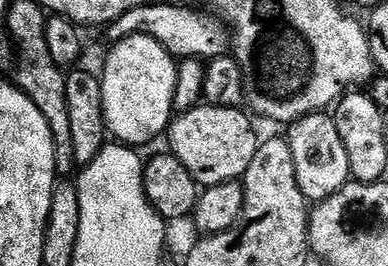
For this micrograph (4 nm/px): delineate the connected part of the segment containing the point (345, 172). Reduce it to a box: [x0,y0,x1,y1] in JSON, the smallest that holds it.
[288,111,351,201]

